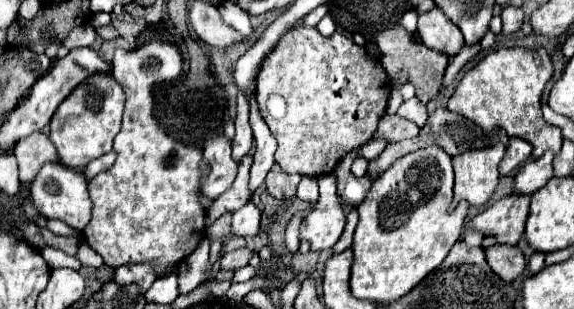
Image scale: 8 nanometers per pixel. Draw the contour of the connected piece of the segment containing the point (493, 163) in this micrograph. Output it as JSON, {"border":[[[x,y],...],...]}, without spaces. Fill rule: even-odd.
{"border":[[[497,142],[495,146],[487,146],[481,150],[467,150],[465,154],[459,154],[453,158],[453,170],[455,170],[455,198],[453,204],[457,206],[461,200],[467,200],[471,206],[483,206],[491,198],[497,182],[499,182],[499,162],[505,154],[505,146]]]}

